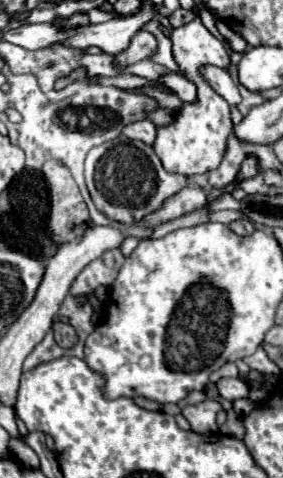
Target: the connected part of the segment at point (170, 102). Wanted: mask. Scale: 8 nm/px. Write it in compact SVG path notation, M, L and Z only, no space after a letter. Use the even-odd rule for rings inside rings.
M145 87L145 89L139 89L137 93L147 93L149 97L153 97L153 99L157 99L159 103L161 103L161 107L167 107L167 109L175 109L175 111L181 111L183 109L183 101L177 97L177 95L167 95L167 93L161 93L161 91L157 91L157 89L153 89L153 87Z

